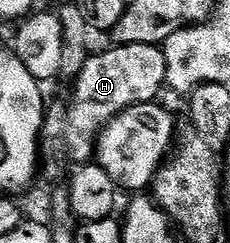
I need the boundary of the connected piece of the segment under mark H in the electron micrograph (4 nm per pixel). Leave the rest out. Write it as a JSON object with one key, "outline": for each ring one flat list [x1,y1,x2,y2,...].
{"outline":[[123,43,120,45,110,46,110,51,101,51,98,53,90,54,89,60,86,61,86,64,83,65,82,71,76,77,75,82,72,84,73,87,73,96,69,99,69,108,66,109,61,103,53,103,50,102,48,104,47,110,45,112,45,124,43,125,43,129,41,130,41,146,39,148,40,158,43,160,43,175,45,171,45,175,49,179,55,179,54,181,60,180,61,178,61,167,65,167,69,163,69,159,73,162,73,165,84,165,90,160,94,158,95,148,97,145,97,137,101,134,102,127,105,126,106,123,110,123,120,111,125,111,128,107,134,107,135,105,139,105,140,103,152,103,154,100,158,98,157,94,160,93,161,87,166,86,165,78,167,77,167,57,165,56,164,50,156,43]]}

